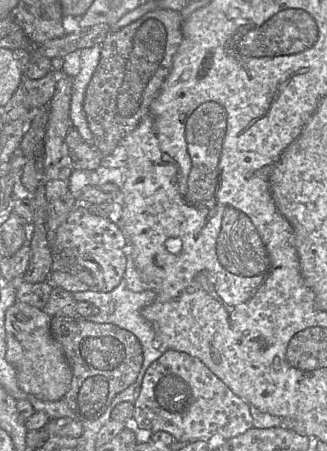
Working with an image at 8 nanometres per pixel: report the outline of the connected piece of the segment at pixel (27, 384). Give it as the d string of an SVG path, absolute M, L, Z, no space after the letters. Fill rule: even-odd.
M16 301L5 313L6 361L15 369L20 389L44 401L57 401L66 394L71 368L61 344L50 331L51 317L43 310Z

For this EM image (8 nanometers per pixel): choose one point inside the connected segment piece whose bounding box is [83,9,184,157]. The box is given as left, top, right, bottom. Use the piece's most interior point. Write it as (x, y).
(135, 61)

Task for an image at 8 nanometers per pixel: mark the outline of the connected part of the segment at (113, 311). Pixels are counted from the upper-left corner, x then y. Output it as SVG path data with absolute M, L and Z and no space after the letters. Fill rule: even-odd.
M123 278L120 283L110 292L101 292L95 288L91 288L83 292L75 292L73 293L73 296L77 302L89 302L96 307L96 314L83 317L86 320L97 323L115 324L122 329L130 331L136 336L141 344L143 352L143 362L139 373L145 373L151 363L157 360L165 351L158 350L153 346L155 331L152 324L141 315L141 309L155 301L157 296L155 290L146 289L141 292L133 292L127 288L125 278Z

